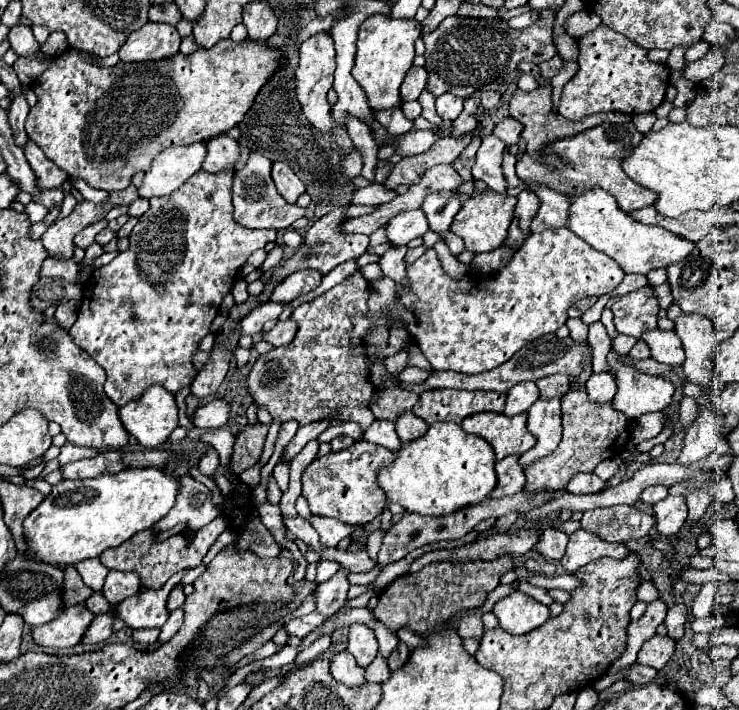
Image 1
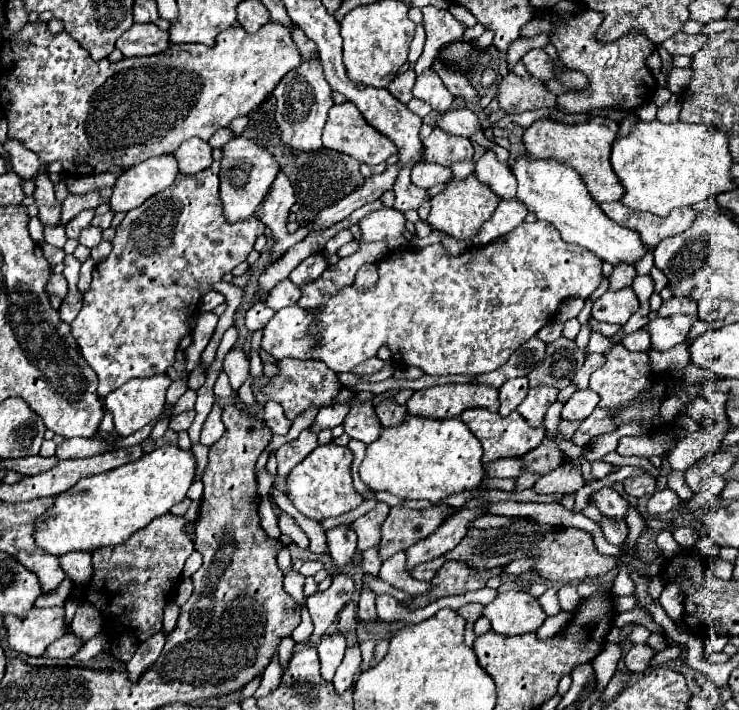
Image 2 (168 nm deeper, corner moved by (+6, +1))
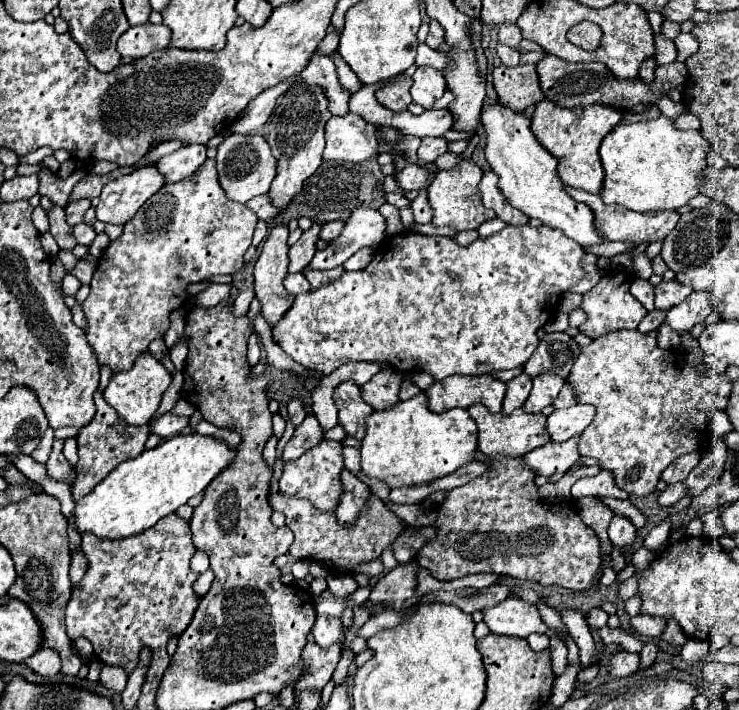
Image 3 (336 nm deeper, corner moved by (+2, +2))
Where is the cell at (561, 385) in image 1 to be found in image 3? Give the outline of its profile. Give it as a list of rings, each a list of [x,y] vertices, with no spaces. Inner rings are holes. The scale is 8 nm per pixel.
[[[552,332],[540,340],[538,348],[524,364],[524,372],[534,378],[538,372],[552,370],[564,378],[570,374],[574,356],[578,356],[578,344],[566,332]]]

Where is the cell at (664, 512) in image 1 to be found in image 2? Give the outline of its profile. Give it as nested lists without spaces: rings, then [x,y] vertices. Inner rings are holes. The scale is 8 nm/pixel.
[[[662,489],[650,497],[646,509],[650,515],[660,515],[660,513],[668,513],[676,509],[678,505],[680,505],[680,497],[672,489]]]

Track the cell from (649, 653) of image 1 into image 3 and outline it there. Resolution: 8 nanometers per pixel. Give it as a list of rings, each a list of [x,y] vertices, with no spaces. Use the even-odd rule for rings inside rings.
[[[618,652],[612,656],[610,660],[610,676],[612,678],[620,678],[620,676],[630,676],[638,670],[638,654],[630,654],[630,652]]]

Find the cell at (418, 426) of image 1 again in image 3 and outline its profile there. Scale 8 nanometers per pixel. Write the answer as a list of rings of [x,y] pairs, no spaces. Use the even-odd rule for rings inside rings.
[[[396,368],[382,370],[374,374],[366,384],[360,386],[362,400],[370,404],[374,410],[384,410],[398,402],[398,388],[402,384],[402,374]]]

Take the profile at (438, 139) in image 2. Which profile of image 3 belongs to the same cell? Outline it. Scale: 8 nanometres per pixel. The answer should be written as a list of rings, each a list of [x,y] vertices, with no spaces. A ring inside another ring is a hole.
[[[422,138],[418,148],[418,158],[422,162],[434,162],[440,154],[444,154],[448,148],[448,142],[444,138]]]

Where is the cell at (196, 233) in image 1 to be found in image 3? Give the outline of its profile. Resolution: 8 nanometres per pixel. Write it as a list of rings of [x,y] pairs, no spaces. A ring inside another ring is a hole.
[[[208,158],[192,176],[174,184],[166,184],[160,188],[160,192],[148,198],[138,214],[124,226],[122,236],[110,242],[108,250],[98,260],[98,270],[92,278],[92,292],[82,304],[88,320],[86,336],[98,354],[100,364],[110,364],[112,372],[128,370],[136,356],[148,350],[148,344],[158,334],[168,330],[170,312],[188,302],[188,284],[208,280],[216,274],[238,272],[244,264],[242,256],[250,248],[256,222],[258,216],[254,216],[254,212],[250,212],[244,204],[226,198],[222,186],[218,184],[216,160],[212,158]]]

